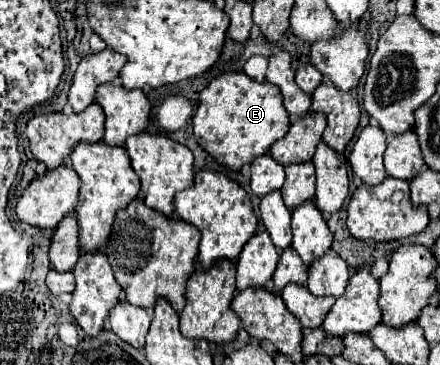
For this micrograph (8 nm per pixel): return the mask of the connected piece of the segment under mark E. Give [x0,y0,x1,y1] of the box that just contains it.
[193,72,289,170]

